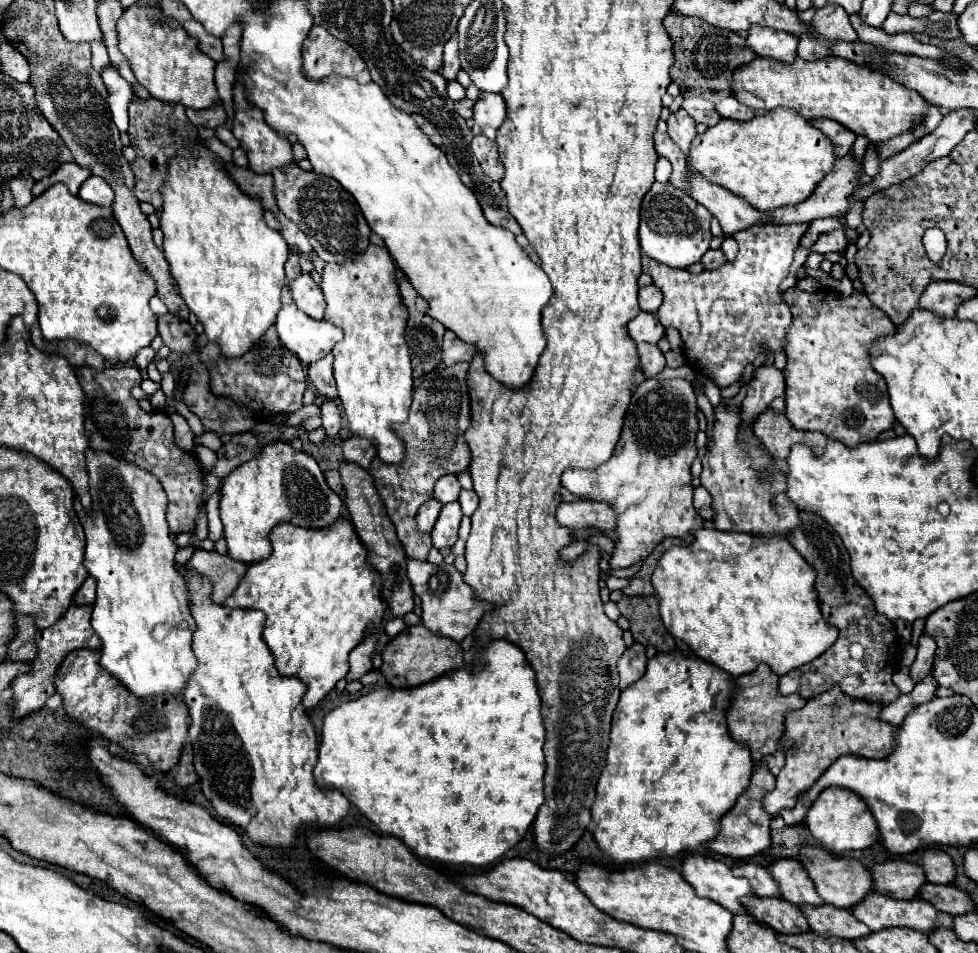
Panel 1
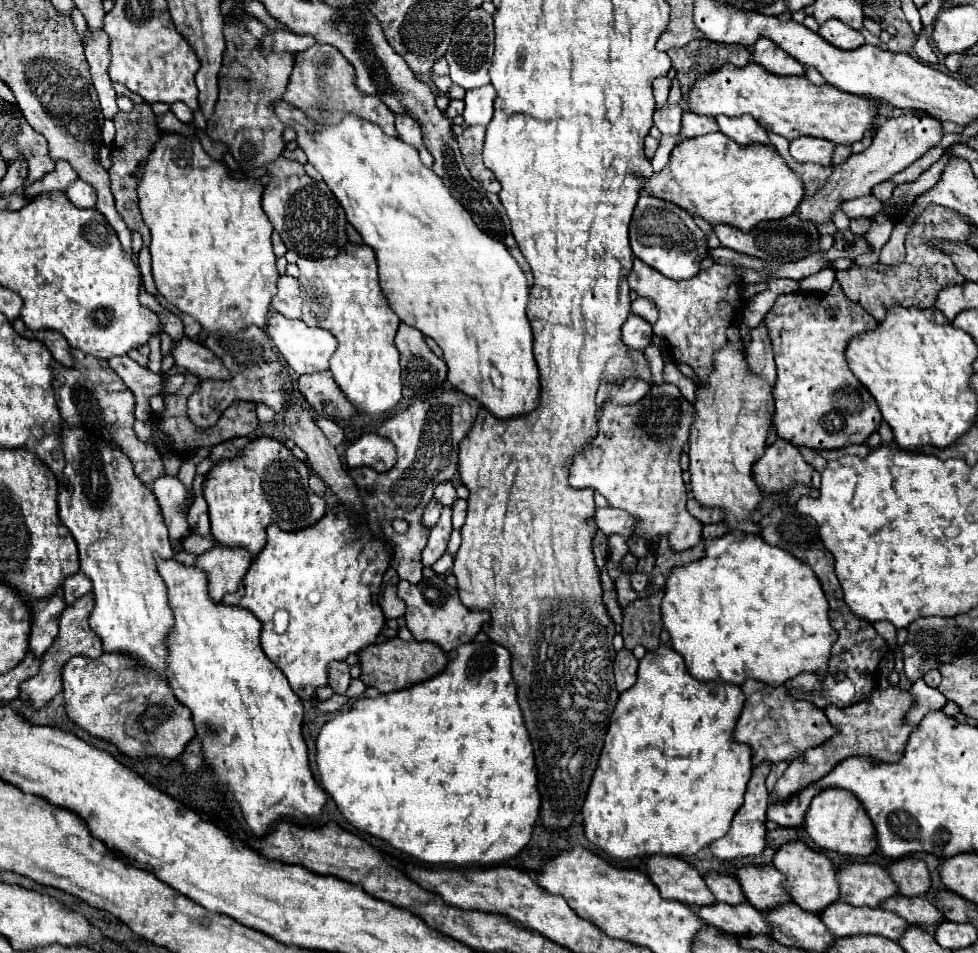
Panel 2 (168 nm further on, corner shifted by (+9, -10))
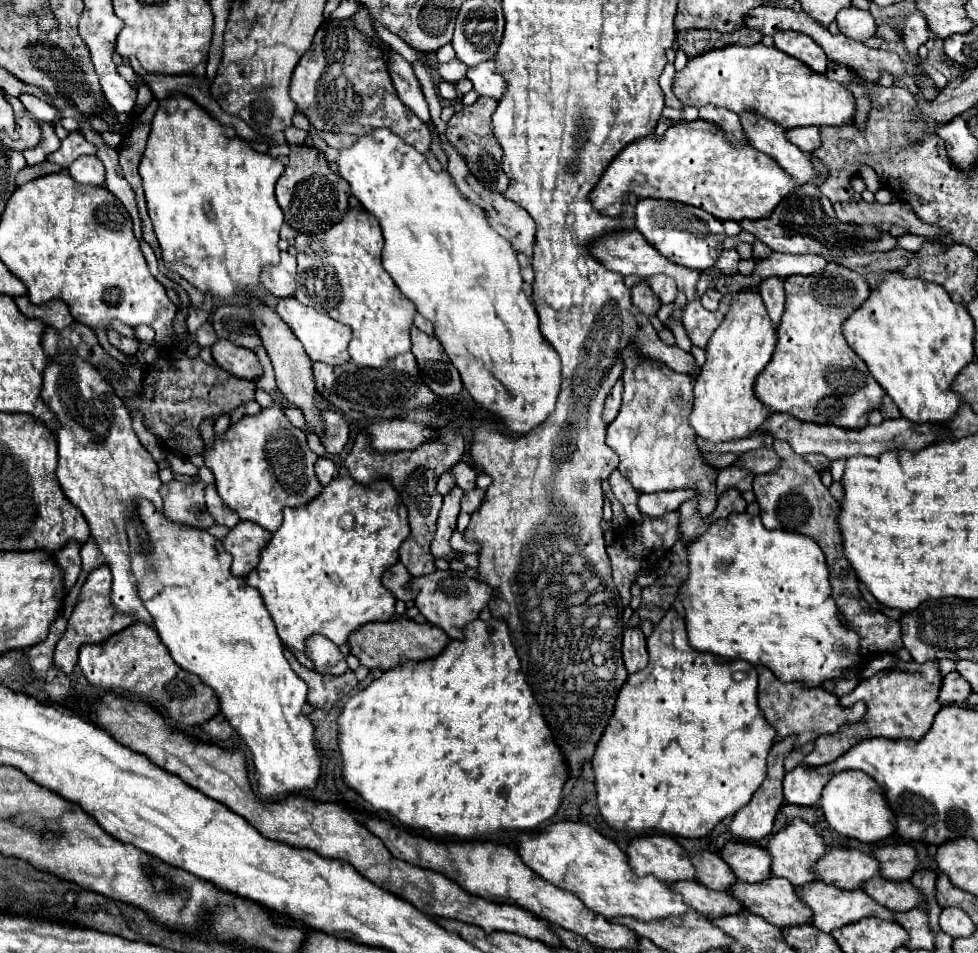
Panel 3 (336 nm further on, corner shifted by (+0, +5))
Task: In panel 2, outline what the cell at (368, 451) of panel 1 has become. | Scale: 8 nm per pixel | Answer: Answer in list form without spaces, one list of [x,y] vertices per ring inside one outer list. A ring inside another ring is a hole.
[[[365,433],[347,449],[349,467],[371,467],[379,473],[387,473],[395,465],[395,445],[375,433]]]

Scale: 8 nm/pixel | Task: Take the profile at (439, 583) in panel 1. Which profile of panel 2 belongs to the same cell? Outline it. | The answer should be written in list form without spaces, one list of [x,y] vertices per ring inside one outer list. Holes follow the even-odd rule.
[[[443,577],[423,579],[417,585],[409,585],[407,581],[399,583],[399,597],[405,601],[407,611],[407,627],[413,633],[417,641],[431,641],[439,645],[445,653],[457,649],[463,643],[473,641],[473,637],[481,631],[483,623],[489,621],[487,611],[475,611],[471,613],[461,601],[455,587],[449,587]]]

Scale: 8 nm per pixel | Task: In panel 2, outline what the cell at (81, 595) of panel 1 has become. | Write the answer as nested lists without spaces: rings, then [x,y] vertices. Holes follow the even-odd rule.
[[[81,571],[75,575],[69,575],[63,581],[63,591],[65,591],[65,603],[71,605],[73,601],[77,601],[79,597],[83,597],[91,591],[91,579],[87,579]]]

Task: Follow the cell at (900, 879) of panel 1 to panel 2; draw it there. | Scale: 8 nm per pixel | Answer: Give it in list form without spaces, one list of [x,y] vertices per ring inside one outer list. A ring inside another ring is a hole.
[[[847,863],[839,867],[841,901],[885,901],[897,893],[897,885],[881,865]]]

